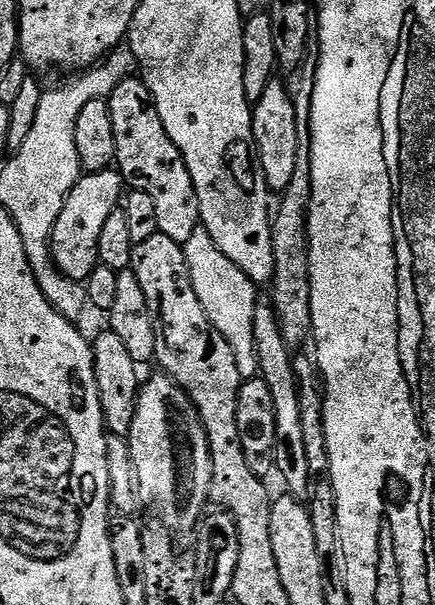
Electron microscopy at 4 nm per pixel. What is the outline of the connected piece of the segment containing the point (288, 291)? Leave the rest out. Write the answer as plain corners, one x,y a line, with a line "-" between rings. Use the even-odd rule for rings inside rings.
299,152
296,159
296,172
292,174
292,183
281,194
282,206
277,206
273,218
274,234
272,251
274,252
274,275
272,300
274,310
278,312
278,321
282,324
282,334
287,345
297,347
302,340
311,336
312,330
312,279
310,278
310,155

